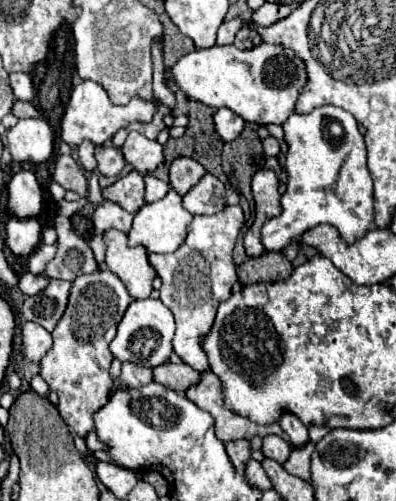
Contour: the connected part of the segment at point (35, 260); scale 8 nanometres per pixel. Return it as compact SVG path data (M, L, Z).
M47 246L47 248L37 248L33 250L33 254L29 256L29 270L33 274L43 274L45 264L55 256L57 246Z

